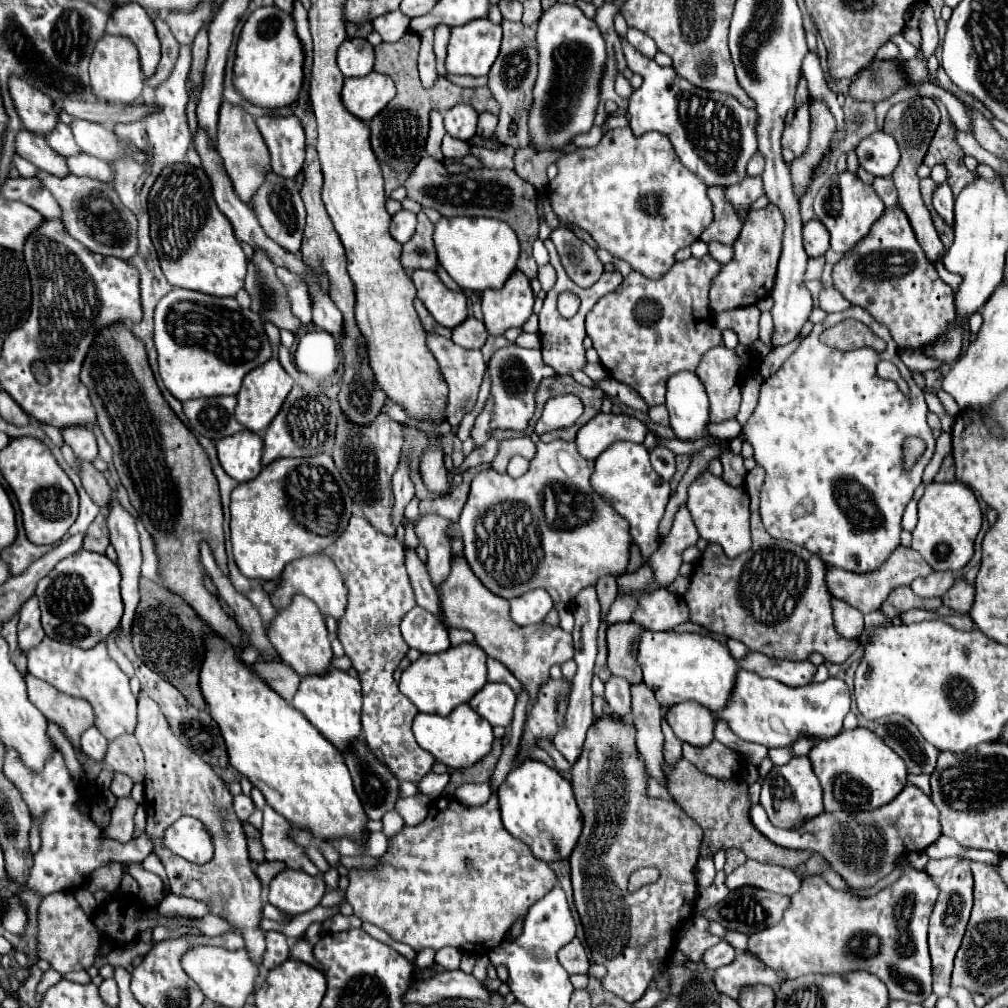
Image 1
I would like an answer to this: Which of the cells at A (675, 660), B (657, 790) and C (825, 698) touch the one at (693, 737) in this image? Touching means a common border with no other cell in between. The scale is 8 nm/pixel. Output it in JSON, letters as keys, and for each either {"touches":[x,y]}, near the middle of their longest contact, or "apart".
{"A":{"touches":[691,700]},"B":"apart","C":{"touches":[713,715]}}

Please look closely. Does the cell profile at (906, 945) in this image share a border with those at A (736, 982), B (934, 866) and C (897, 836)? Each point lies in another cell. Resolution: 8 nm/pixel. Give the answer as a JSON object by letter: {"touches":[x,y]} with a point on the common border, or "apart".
{"A":{"touches":[762,961]},"B":{"touches":[930,874]},"C":{"touches":[896,859]}}

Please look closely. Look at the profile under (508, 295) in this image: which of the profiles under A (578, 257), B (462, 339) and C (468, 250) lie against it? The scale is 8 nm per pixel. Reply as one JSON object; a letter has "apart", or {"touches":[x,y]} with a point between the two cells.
{"A":"apart","B":{"touches":[485,328]},"C":{"touches":[502,286]}}

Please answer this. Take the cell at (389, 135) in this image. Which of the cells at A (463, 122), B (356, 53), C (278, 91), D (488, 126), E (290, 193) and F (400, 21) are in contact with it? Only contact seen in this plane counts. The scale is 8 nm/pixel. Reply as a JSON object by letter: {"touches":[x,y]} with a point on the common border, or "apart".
{"A":{"touches":[463,103]},"B":{"touches":[374,57]},"C":"apart","D":{"touches":[488,111]},"E":"apart","F":{"touches":[396,40]}}

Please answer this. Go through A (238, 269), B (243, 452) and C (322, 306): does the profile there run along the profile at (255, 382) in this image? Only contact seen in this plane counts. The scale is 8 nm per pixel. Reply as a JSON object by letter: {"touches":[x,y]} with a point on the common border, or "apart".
{"A":"apart","B":{"touches":[252,431]},"C":"apart"}

